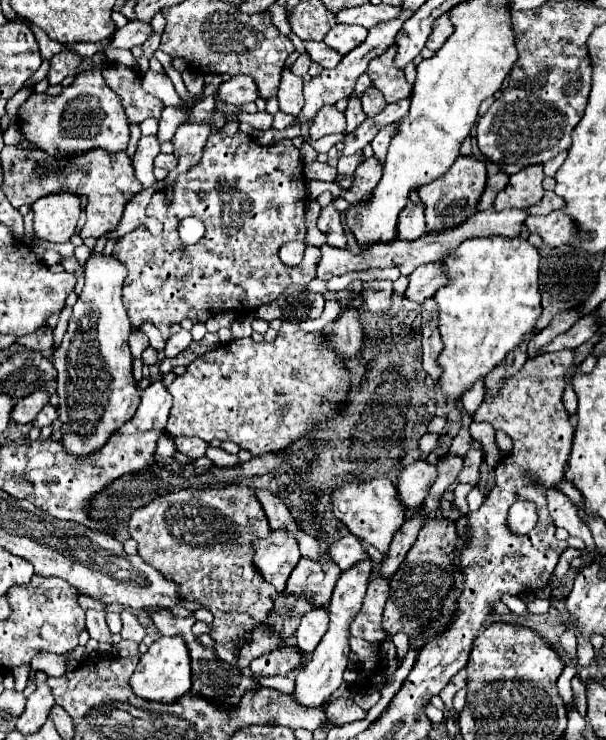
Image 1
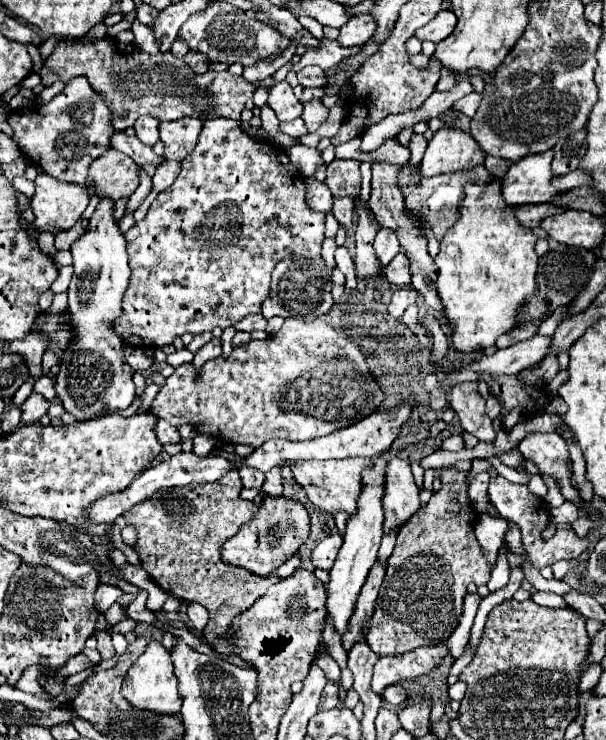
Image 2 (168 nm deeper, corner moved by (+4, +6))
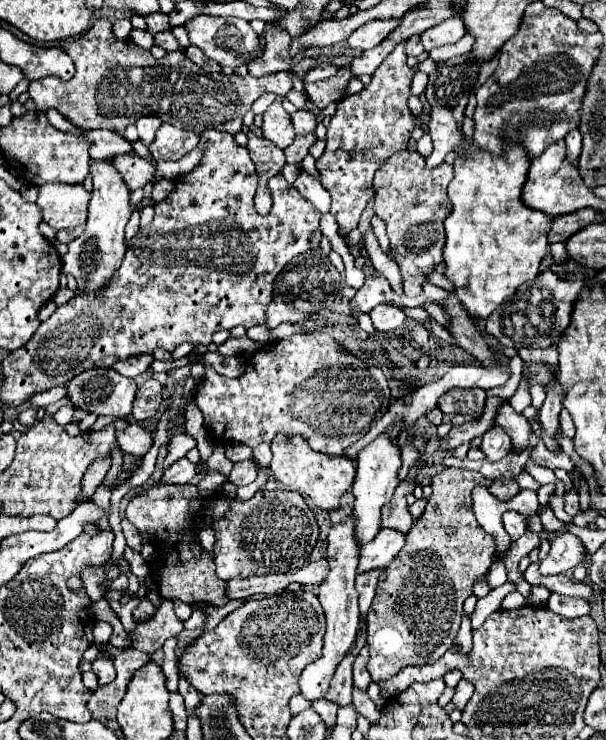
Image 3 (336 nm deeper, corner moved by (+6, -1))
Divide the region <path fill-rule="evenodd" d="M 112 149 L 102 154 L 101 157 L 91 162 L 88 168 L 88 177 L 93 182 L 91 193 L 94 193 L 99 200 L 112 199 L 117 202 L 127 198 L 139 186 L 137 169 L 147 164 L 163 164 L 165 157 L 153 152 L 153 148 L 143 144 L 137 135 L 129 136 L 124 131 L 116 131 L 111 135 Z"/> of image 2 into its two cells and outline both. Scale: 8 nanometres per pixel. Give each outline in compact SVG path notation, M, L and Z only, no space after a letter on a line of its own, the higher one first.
M116 131L111 135L112 149L124 152L139 166L147 164L163 164L165 157L153 152L153 148L143 144L137 135L129 136L124 131Z
M114 149L107 151L89 165L88 177L93 182L91 193L94 193L99 200L112 199L114 203L131 196L140 183L137 169L138 164L124 152Z

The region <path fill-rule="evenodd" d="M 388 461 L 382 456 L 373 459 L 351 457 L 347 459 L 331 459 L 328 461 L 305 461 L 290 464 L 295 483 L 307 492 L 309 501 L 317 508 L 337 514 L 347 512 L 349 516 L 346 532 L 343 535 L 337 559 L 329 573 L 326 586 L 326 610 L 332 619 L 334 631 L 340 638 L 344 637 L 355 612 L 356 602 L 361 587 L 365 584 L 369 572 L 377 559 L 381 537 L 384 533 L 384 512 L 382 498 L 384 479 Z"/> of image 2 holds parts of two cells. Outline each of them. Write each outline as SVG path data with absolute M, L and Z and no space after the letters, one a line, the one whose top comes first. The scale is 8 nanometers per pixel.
M382 456L372 459L372 468L363 471L363 490L358 498L358 510L355 515L350 515L346 524L337 559L329 573L329 583L326 586L326 610L332 619L334 631L340 638L344 637L355 612L356 602L359 598L361 587L365 584L369 572L377 559L381 537L384 533L384 512L382 498L384 493L384 479L388 461Z
M351 457L328 461L296 462L289 466L293 471L295 483L305 489L309 501L317 508L332 515L337 514L337 512L355 515L358 510L358 498L363 490L362 474L364 470L372 468L372 459Z

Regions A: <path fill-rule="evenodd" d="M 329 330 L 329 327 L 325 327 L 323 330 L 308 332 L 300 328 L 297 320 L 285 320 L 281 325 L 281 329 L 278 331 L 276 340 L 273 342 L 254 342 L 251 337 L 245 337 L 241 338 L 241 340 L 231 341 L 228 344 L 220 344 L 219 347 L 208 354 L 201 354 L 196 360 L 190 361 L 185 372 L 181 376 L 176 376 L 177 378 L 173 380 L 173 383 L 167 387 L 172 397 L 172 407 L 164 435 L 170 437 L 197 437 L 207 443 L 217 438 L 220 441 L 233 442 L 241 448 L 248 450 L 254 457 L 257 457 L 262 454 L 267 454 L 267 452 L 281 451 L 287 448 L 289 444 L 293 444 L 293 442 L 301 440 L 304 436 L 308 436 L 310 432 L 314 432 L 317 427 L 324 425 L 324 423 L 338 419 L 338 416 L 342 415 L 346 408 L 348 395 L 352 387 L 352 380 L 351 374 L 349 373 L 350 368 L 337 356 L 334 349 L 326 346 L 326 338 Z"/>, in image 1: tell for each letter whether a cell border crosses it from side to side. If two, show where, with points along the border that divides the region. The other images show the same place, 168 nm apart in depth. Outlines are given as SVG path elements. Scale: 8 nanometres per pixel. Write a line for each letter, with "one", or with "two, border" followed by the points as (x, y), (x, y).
A: one

